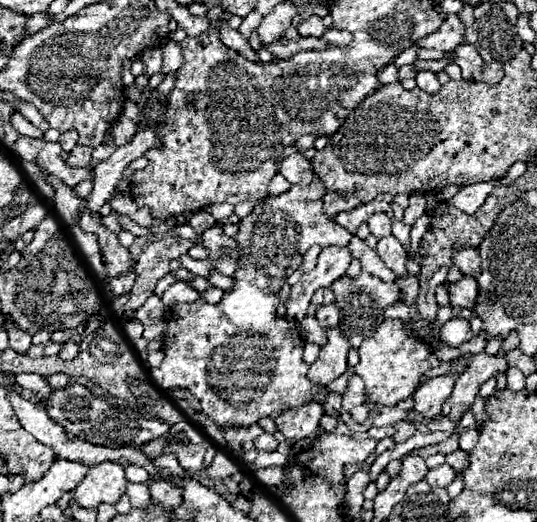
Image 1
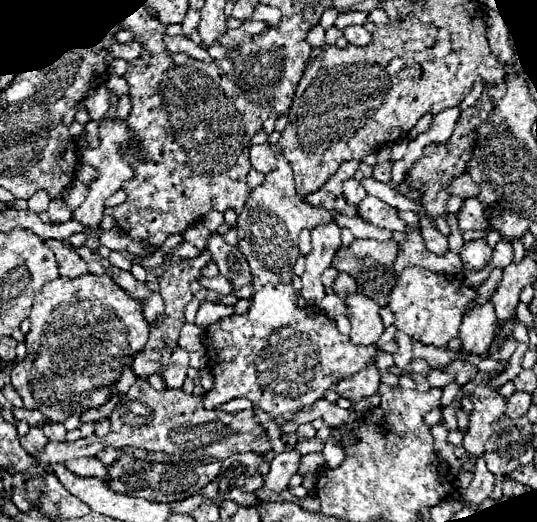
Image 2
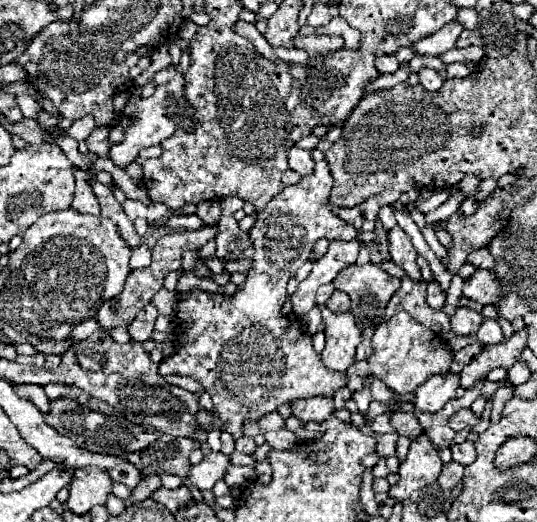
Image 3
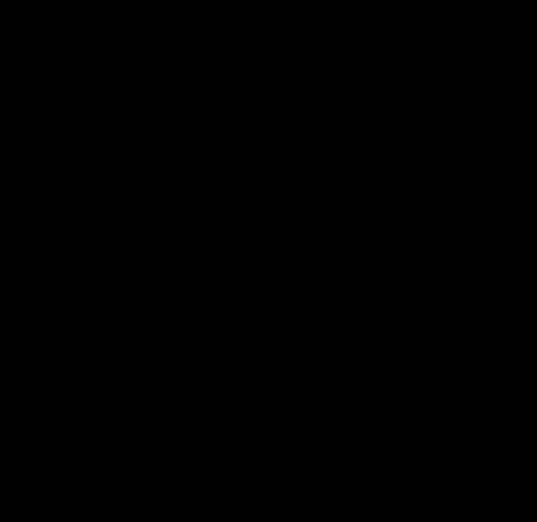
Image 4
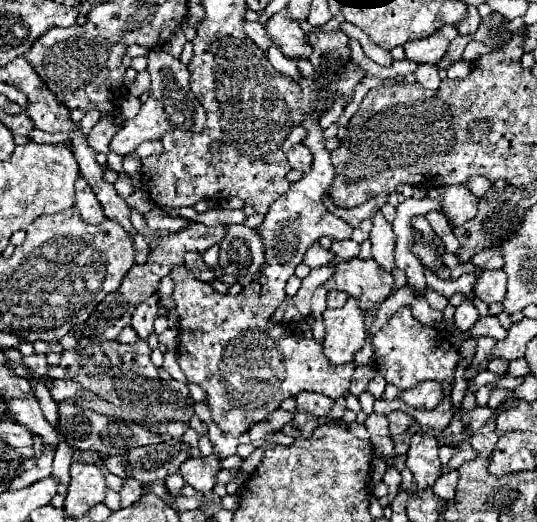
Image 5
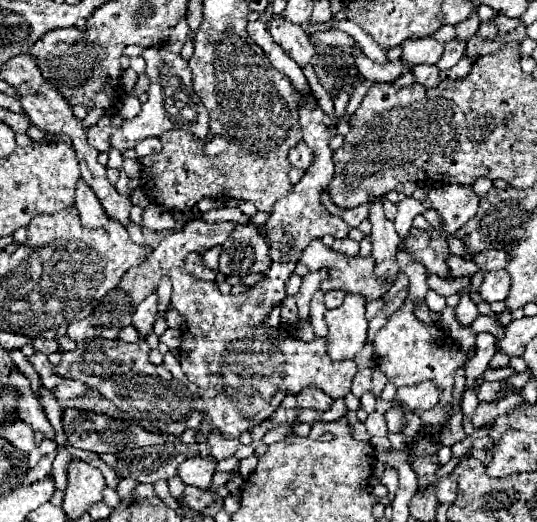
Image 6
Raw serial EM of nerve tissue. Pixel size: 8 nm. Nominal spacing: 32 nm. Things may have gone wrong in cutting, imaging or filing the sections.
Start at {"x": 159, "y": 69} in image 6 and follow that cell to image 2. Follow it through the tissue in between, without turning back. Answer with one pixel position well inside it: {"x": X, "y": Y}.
{"x": 114, "y": 156}

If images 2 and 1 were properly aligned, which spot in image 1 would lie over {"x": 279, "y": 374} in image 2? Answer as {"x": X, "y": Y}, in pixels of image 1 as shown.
{"x": 230, "y": 378}

